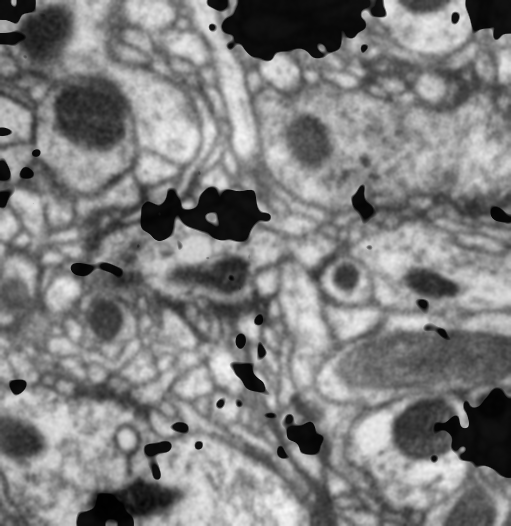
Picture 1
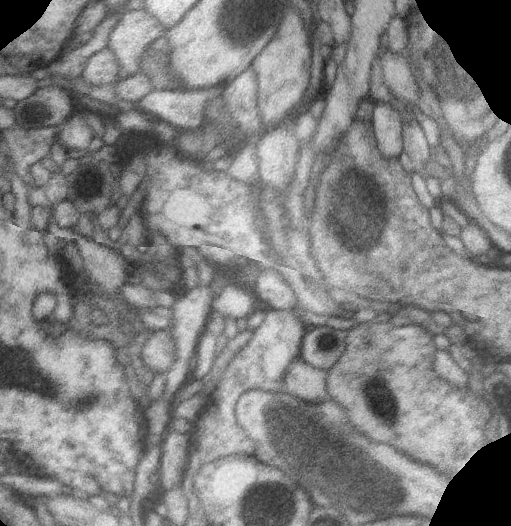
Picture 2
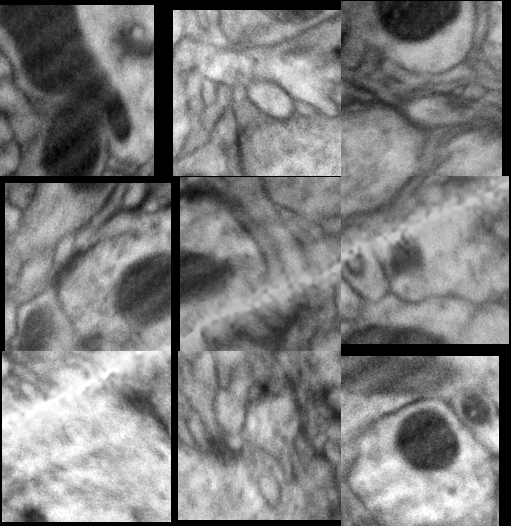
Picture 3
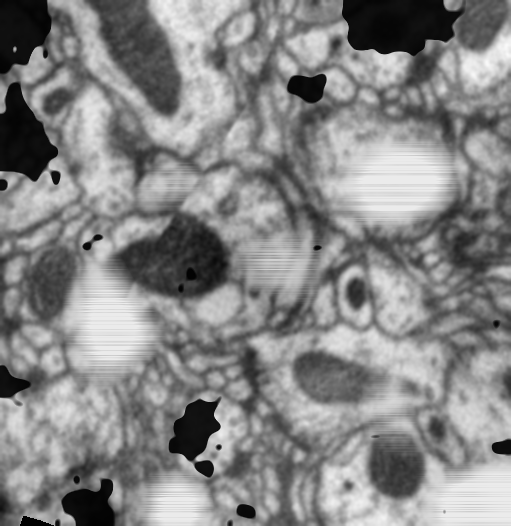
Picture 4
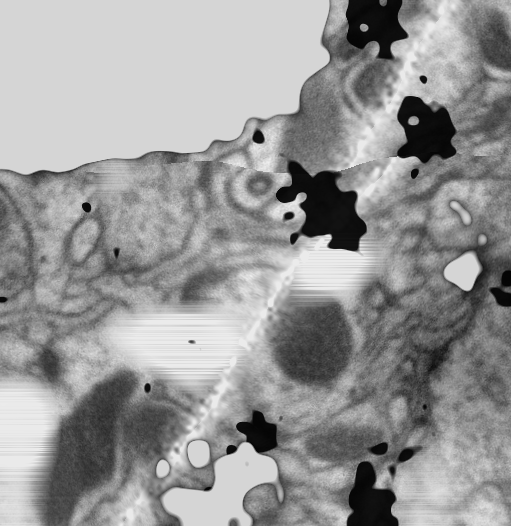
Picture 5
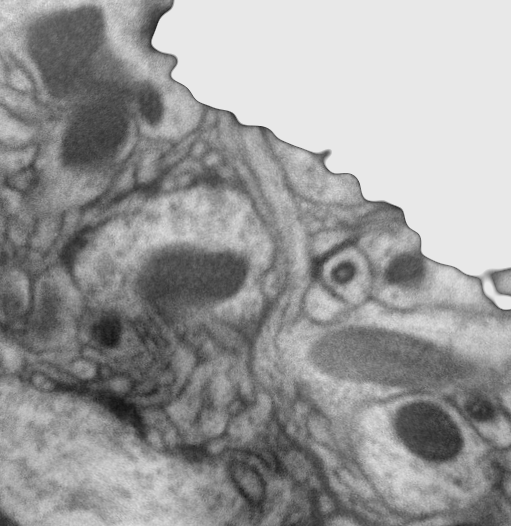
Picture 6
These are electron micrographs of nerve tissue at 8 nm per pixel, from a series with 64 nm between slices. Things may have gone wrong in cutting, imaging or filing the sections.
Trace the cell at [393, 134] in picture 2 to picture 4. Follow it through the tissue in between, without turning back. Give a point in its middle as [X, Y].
[335, 82]

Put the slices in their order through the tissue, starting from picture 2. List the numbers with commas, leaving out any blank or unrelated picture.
2, 1, 6, 3, 5, 4

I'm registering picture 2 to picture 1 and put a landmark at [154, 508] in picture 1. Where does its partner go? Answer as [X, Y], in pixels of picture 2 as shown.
[14, 379]

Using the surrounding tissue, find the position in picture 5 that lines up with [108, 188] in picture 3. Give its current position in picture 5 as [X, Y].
[183, 415]

